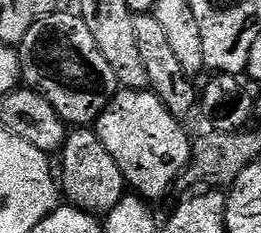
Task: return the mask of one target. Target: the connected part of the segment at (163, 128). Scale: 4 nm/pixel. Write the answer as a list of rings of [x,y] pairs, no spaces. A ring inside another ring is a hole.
[[[121,88],[112,96],[94,128],[98,139],[102,139],[102,147],[118,163],[125,186],[145,201],[155,203],[171,191],[172,184],[182,177],[192,159],[193,138],[180,125],[181,118],[170,115],[162,99],[148,89]]]

